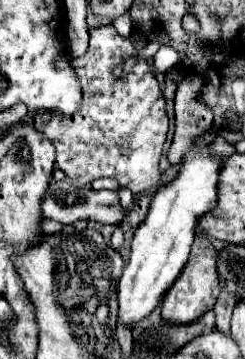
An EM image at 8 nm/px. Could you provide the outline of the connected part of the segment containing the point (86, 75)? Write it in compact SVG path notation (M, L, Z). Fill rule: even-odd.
M113 25L93 27L87 53L71 61L85 93L81 111L71 117L45 111L33 121L33 127L55 145L57 167L63 169L73 183L89 185L99 177L111 177L117 179L121 187L143 193L165 187L180 170L180 164L164 173L159 169L169 121L163 93L149 63L137 57L137 65L125 79L113 75L113 71L131 55L137 55L133 43L121 37Z

